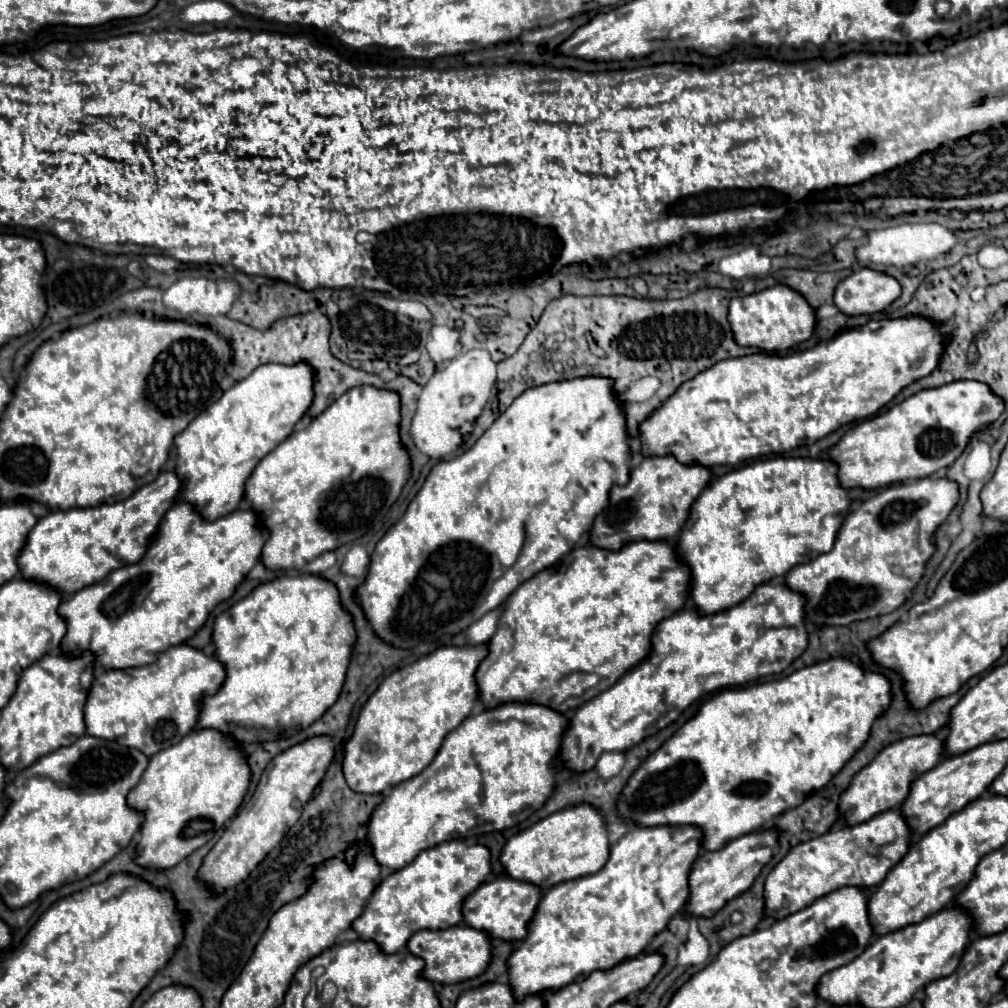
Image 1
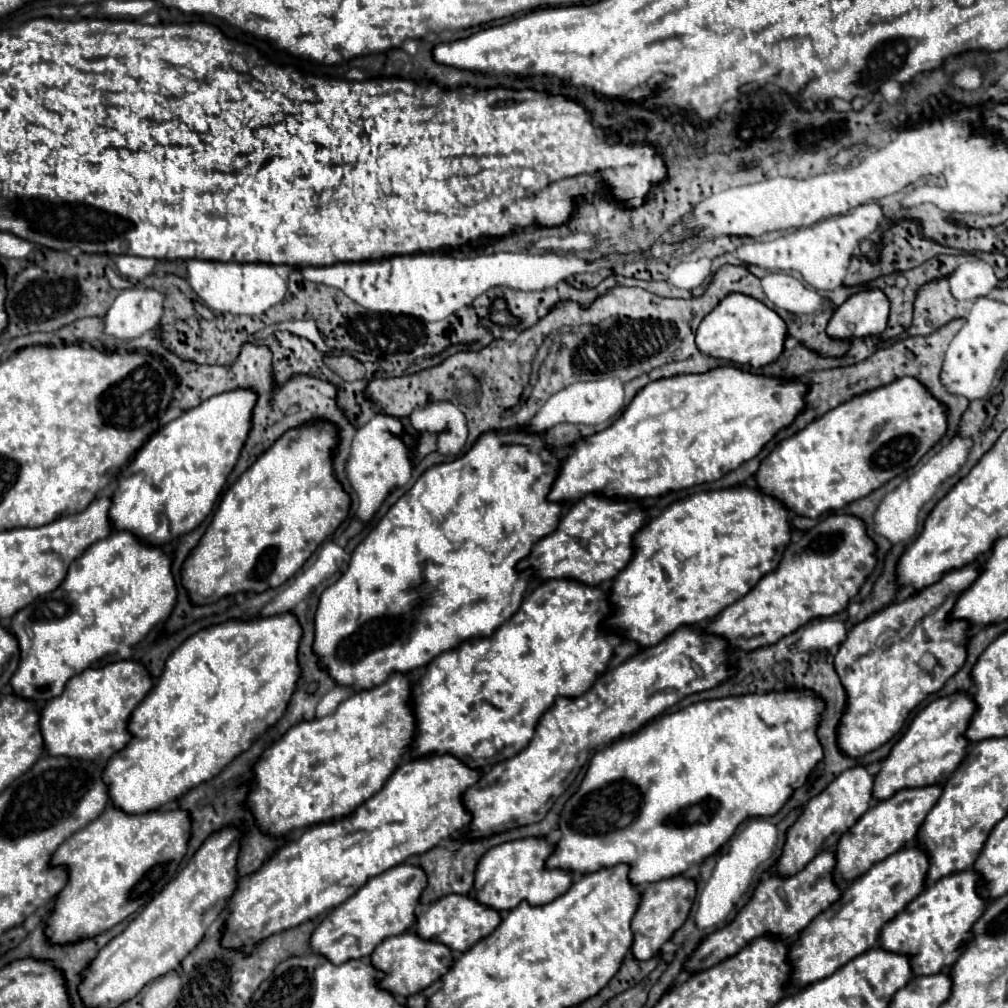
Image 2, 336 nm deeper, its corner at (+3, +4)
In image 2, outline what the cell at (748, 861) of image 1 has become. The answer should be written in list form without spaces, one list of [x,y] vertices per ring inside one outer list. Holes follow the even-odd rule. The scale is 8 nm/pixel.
[[[675,876],[667,880],[659,880],[653,884],[647,884],[641,892],[641,902],[637,906],[637,912],[631,920],[631,932],[633,932],[633,946],[631,952],[637,960],[649,960],[653,958],[659,948],[673,936],[677,928],[685,922],[691,906],[695,900],[695,882]]]

